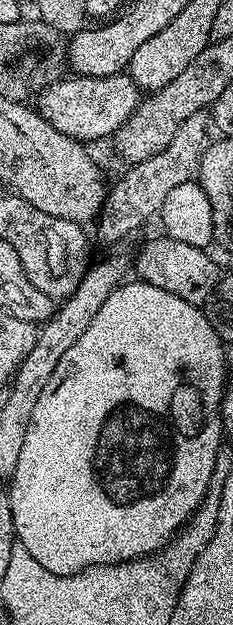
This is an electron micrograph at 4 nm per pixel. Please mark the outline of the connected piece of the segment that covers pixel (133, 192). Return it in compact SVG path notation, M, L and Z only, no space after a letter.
M207 112L190 115L190 119L186 119L186 123L182 123L182 127L178 127L174 139L170 139L169 145L163 151L158 151L158 155L150 155L150 159L146 159L142 163L128 165L125 168L124 178L113 189L111 186L104 208L100 210L99 218L94 225L96 237L102 244L116 245L123 237L130 236L139 225L146 224L151 217L153 220L159 214L162 203L166 203L166 195L170 195L170 191L174 191L174 187L179 187L181 183L193 180L197 176L202 155L210 144L208 125L210 129L210 117Z

